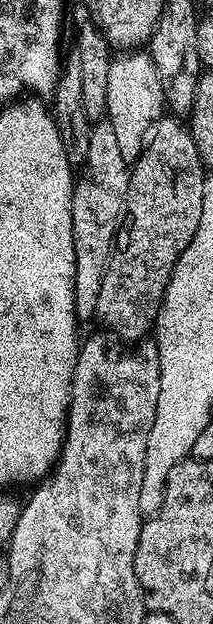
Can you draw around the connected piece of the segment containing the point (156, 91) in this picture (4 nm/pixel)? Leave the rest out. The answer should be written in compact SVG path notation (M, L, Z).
M133 49L115 56L110 65L110 73L106 80L106 122L114 125L114 134L118 141L118 153L126 157L129 165L139 159L144 151L155 125L159 119L165 118L166 104L162 93L162 81L158 81L158 69L154 69L154 61L147 50Z

